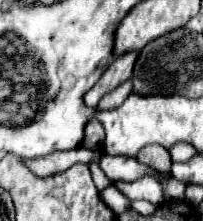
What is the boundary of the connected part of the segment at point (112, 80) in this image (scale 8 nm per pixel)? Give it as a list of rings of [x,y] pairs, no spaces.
[[[124,53],[120,57],[116,57],[112,61],[112,65],[102,73],[102,77],[98,79],[98,83],[86,93],[84,101],[88,107],[96,107],[98,101],[110,93],[112,89],[116,89],[120,83],[128,81],[130,75],[132,75],[132,67],[134,67],[134,61],[136,61],[138,53]]]

